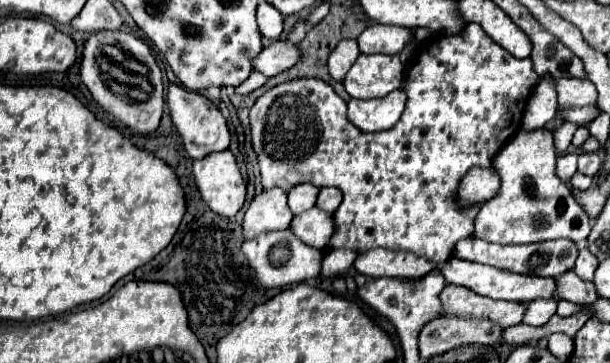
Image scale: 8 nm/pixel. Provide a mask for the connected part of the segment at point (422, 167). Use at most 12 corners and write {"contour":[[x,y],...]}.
{"contour":[[478,24],[362,132],[324,80],[250,110],[262,188],[336,186],[328,250],[442,264],[538,74]]}

